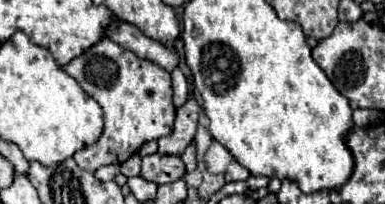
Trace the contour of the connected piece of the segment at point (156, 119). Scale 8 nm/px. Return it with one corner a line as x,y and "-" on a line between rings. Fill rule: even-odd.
103,39
63,69
101,105
105,117
105,129
99,141
73,155
81,169
97,171
103,165
121,165
135,155
143,143
171,133
175,121
171,75
159,65
135,57
111,39

